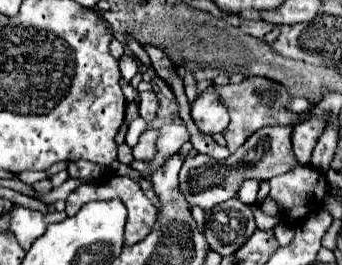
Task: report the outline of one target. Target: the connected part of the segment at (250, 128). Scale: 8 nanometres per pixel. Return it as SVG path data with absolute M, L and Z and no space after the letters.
M246 78L240 84L220 84L214 86L214 92L222 100L222 104L228 108L230 124L224 130L228 150L234 154L256 130L264 126L290 126L296 122L298 114L286 110L286 104L290 102L290 96L282 86L276 86L276 82L270 82L268 78Z

